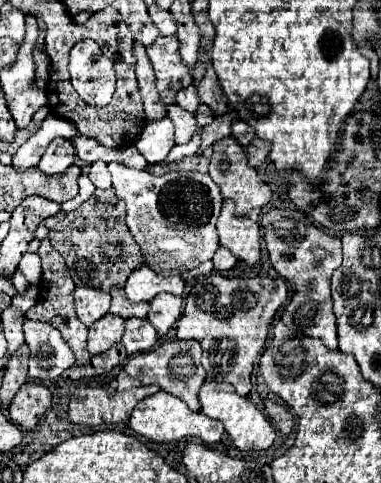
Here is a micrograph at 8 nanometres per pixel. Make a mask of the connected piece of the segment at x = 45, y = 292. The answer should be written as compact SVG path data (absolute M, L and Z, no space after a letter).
M49 238L41 240L41 246L37 250L41 262L43 262L43 278L41 278L41 288L39 288L39 300L37 304L25 312L25 318L29 320L41 320L53 328L57 328L63 334L63 340L69 344L69 348L75 352L75 362L77 364L87 364L89 362L89 352L87 352L87 326L77 318L75 314L75 300L73 300L73 278L67 270L67 264L63 262L61 254L51 246Z

